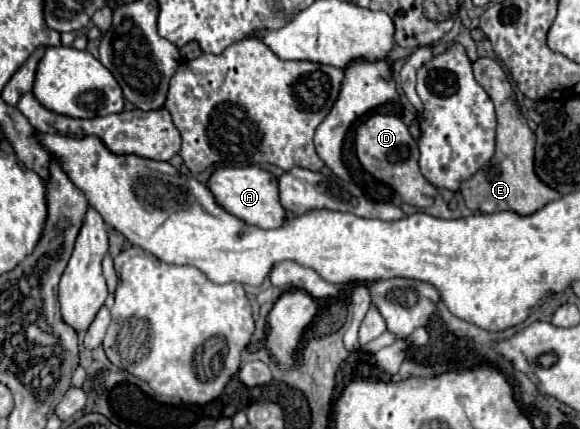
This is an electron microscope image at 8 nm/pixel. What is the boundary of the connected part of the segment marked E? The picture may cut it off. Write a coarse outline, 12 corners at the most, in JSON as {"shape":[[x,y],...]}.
{"shape":[[494,59],[476,81],[494,101],[496,153],[462,183],[468,209],[532,215],[560,199],[534,175],[536,135]]}

